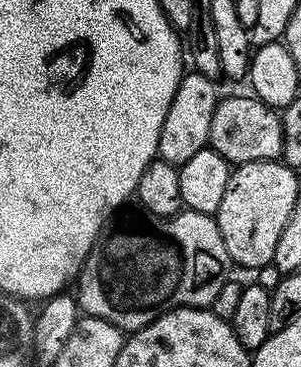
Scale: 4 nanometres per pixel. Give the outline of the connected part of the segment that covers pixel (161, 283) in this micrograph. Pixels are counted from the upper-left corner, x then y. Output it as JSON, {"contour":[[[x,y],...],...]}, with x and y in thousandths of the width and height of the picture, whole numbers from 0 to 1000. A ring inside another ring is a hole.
{"contour":[[[465,564],[429,567],[405,567],[349,605],[282,719],[269,725],[249,766],[249,807],[272,856],[342,869],[425,913],[488,891],[488,880],[558,842],[678,842],[704,834],[714,804],[728,804],[767,760],[767,714],[718,589],[615,569],[578,591],[522,591]]]}

